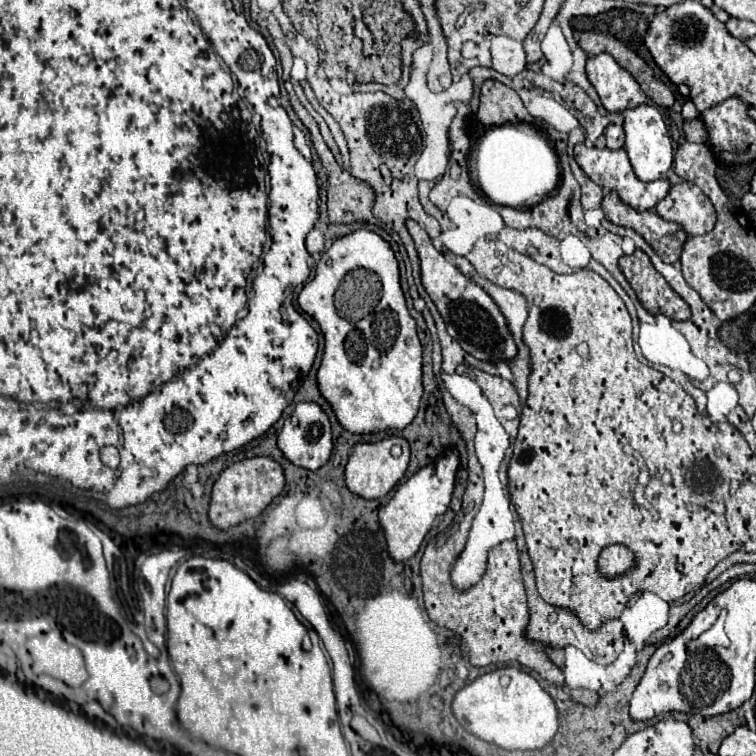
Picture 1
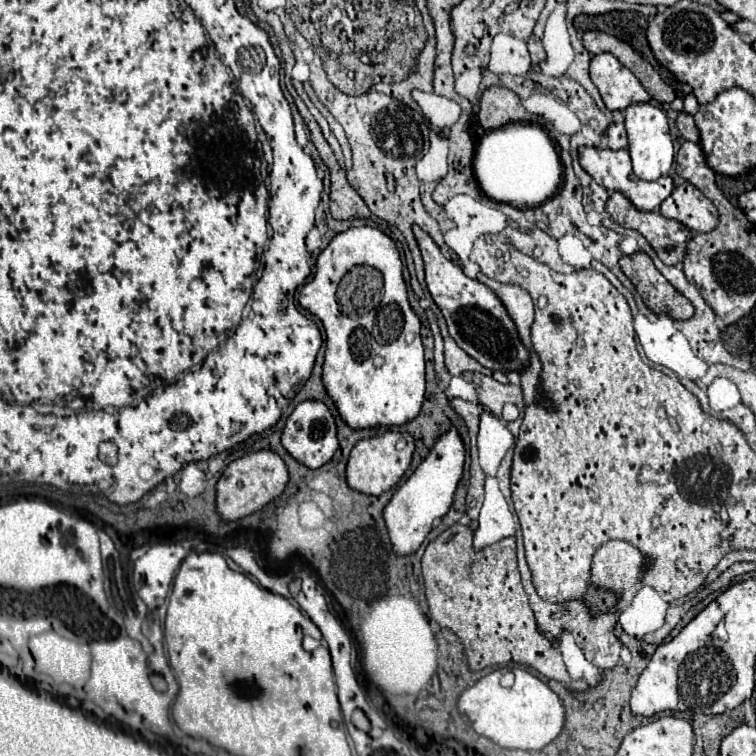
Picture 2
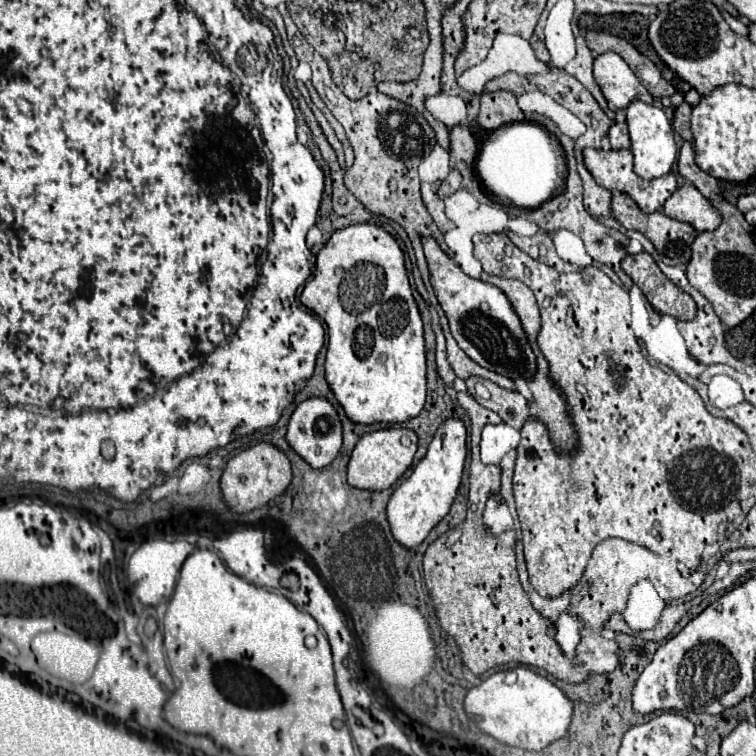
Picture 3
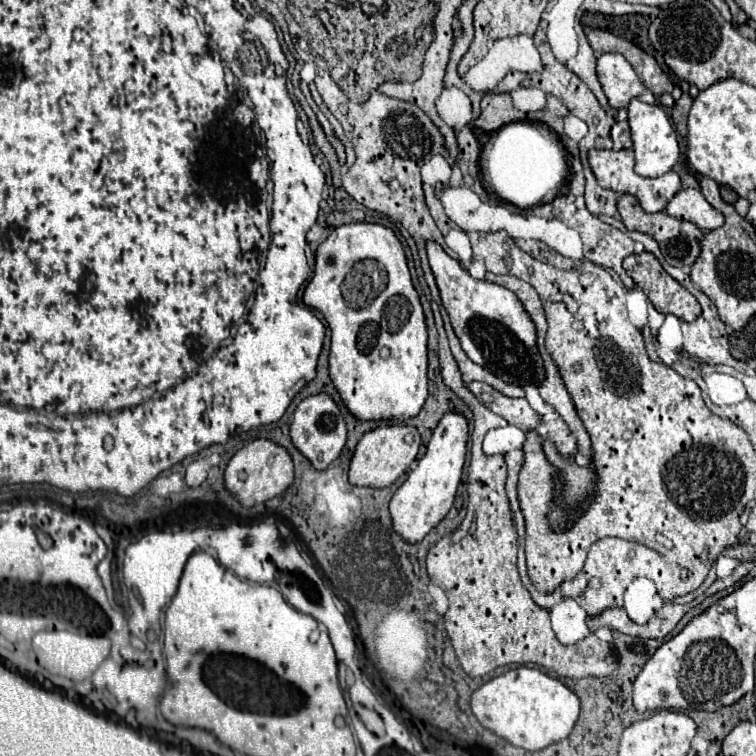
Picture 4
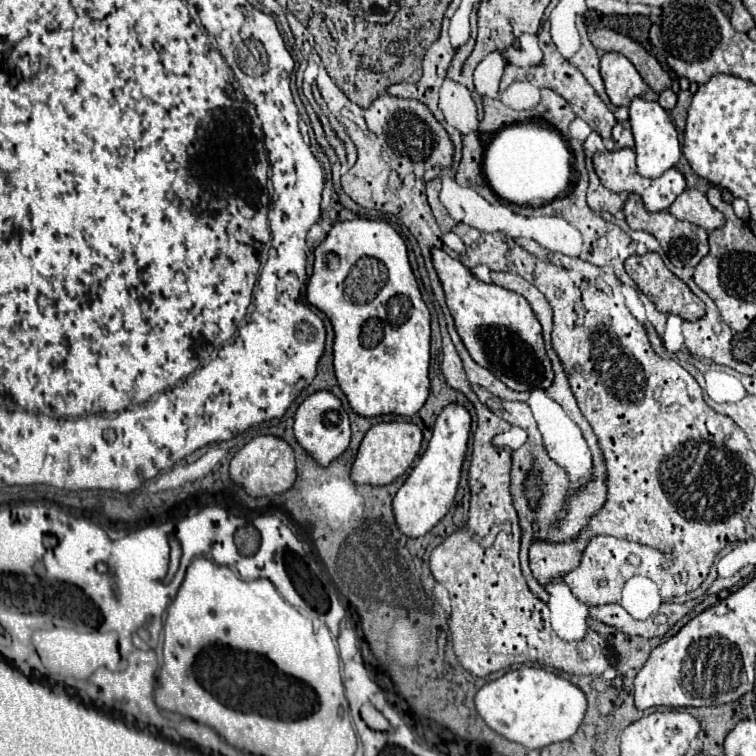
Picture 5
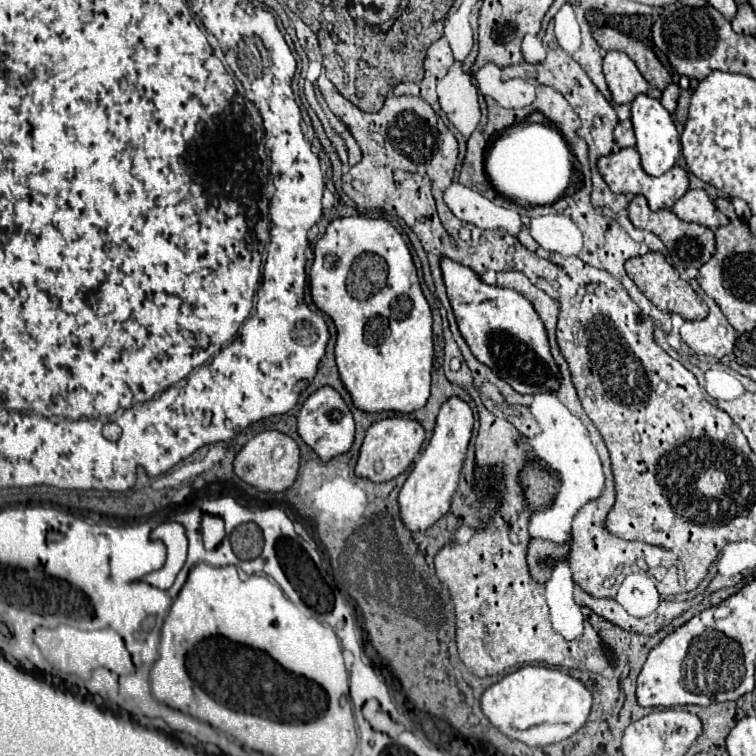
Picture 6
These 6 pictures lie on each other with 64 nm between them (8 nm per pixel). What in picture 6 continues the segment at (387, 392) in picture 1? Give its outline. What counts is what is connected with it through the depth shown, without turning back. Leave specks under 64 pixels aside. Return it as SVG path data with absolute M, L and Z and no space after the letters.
M348 216L332 220L314 246L310 286L314 304L326 312L338 328L336 366L354 404L364 412L412 412L422 408L430 396L434 358L432 310L422 294L410 250L398 230L384 218Z

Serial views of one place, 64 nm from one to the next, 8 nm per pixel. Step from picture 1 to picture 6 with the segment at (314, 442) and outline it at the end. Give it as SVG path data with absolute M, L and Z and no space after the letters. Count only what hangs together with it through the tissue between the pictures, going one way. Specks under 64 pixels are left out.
M322 386L302 404L298 414L298 434L322 460L330 460L350 450L354 442L354 418L344 398L332 386Z

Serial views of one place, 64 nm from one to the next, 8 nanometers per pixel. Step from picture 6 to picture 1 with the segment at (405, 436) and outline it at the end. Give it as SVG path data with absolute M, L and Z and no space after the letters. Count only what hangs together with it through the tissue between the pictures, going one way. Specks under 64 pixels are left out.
M386 436L380 442L360 442L354 446L354 454L346 464L346 486L350 492L368 500L386 496L404 476L408 462L410 462L410 444L402 436Z

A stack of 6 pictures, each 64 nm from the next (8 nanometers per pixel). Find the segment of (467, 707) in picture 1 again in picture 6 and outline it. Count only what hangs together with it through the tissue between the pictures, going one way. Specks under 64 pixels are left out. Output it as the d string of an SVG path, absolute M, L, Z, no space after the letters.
M524 666L490 686L480 702L488 720L508 738L528 746L548 746L570 738L586 724L592 708L592 692L582 680L558 668Z

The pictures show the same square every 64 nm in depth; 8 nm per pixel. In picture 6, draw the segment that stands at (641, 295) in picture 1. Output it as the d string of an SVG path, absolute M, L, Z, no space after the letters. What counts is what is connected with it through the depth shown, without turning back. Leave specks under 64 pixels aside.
M648 252L646 256L636 256L628 260L626 274L642 290L642 294L662 312L680 314L686 320L704 320L704 316L708 316L708 306L704 304L704 300L692 290L692 286L686 280L682 280L678 270L666 262L662 252Z

